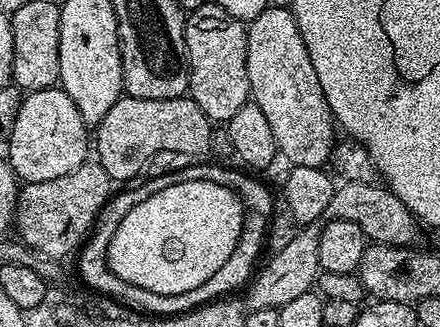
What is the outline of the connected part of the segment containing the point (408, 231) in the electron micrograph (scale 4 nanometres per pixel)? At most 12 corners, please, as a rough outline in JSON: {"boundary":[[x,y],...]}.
{"boundary":[[377,182],[338,183],[325,220],[361,225],[366,241],[416,245],[422,225]]}

